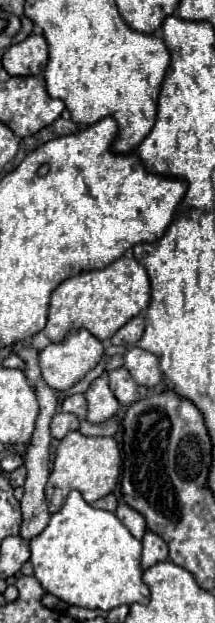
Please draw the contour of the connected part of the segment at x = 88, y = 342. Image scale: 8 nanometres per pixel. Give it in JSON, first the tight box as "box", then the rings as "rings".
{"box":[40,328,104,390],"rings":[[[86,328],[80,330],[70,330],[68,336],[62,342],[50,344],[40,352],[40,370],[42,370],[42,378],[44,382],[54,388],[54,390],[68,390],[74,384],[78,384],[102,358],[104,354],[104,346],[98,338],[94,338]]]}

